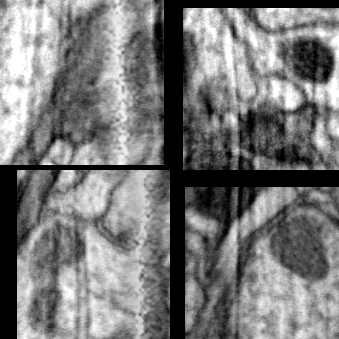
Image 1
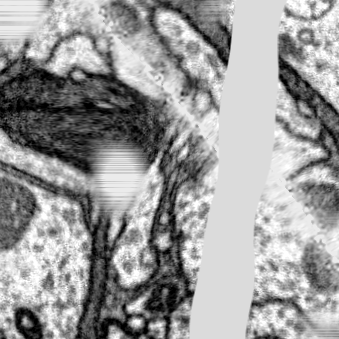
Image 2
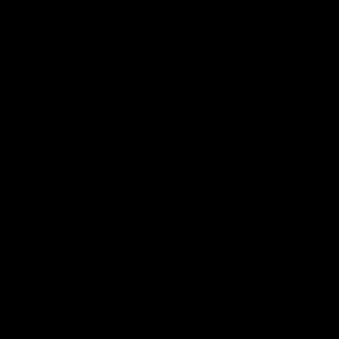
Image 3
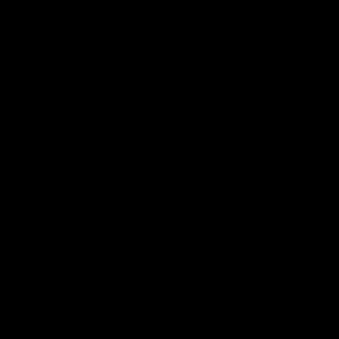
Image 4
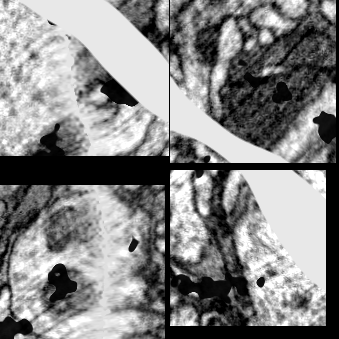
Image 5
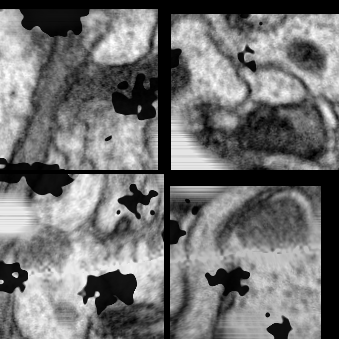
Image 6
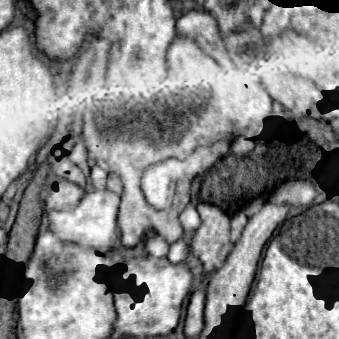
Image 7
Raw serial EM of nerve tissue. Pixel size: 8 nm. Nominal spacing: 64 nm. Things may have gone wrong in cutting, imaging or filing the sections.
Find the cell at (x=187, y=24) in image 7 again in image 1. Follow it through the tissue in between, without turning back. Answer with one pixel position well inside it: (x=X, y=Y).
(x=334, y=66)

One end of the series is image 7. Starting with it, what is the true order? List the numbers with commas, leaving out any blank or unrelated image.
7, 6, 1, 5, 2

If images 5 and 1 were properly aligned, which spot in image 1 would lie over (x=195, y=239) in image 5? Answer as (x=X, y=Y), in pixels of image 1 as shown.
(x=193, y=308)

